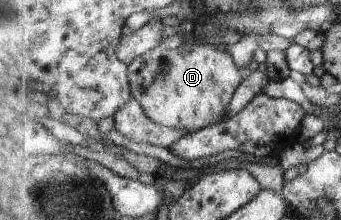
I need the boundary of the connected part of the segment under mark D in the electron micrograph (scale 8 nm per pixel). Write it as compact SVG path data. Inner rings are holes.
M161 43L157 48L132 60L128 69L132 96L142 104L149 118L164 127L182 129L188 133L185 135L198 133L206 126L216 125L231 118L230 105L237 87L245 77L229 52L221 52L209 44L181 44L176 49L171 49Z

